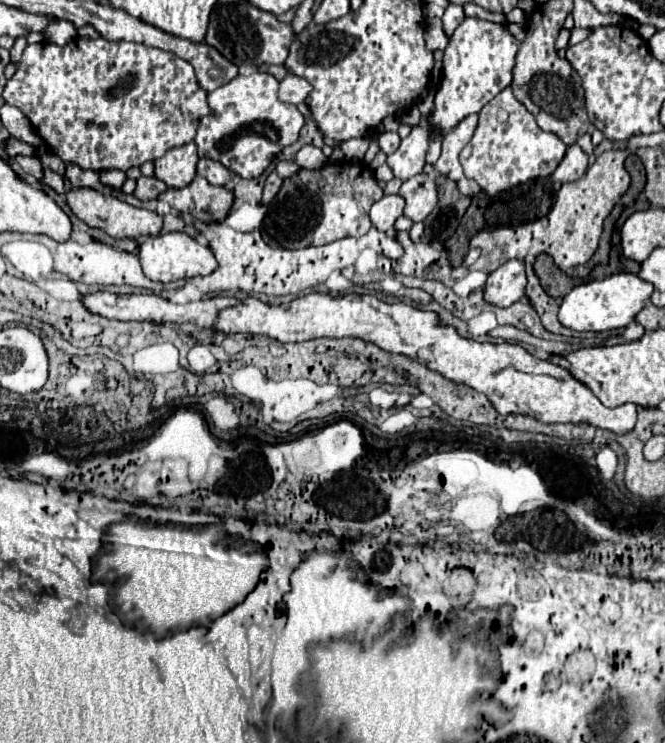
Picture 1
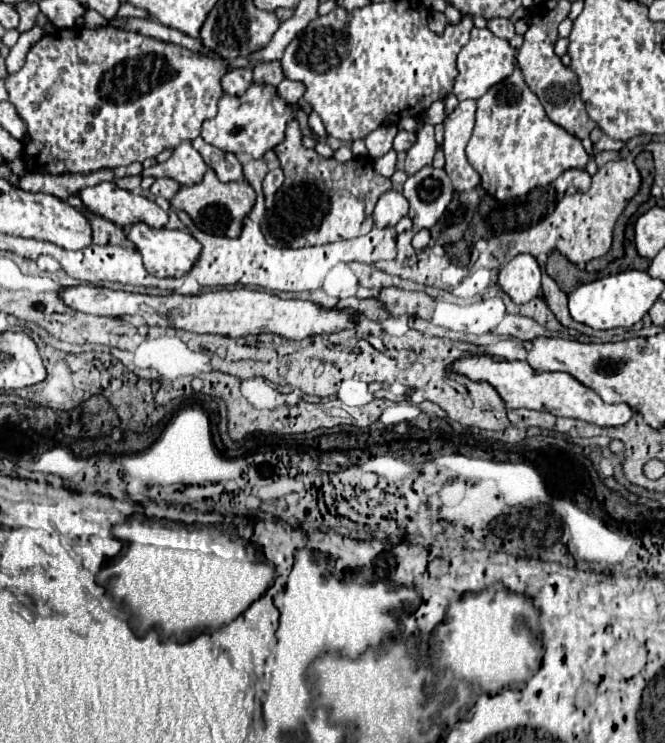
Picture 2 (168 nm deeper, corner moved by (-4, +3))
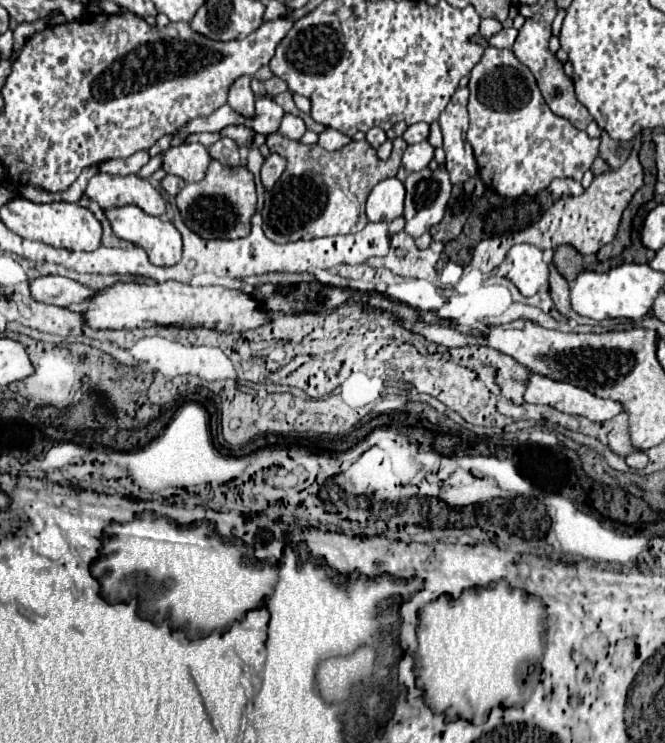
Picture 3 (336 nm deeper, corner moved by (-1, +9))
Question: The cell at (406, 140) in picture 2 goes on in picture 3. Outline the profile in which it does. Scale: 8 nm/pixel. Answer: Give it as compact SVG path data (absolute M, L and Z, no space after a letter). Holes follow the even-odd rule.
M418 122L418 124L408 126L408 130L402 134L402 138L404 138L408 144L418 144L418 142L426 140L428 134L430 134L430 124Z

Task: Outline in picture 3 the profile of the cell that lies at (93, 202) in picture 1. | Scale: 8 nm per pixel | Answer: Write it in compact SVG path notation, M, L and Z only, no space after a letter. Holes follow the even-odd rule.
M98 172L94 178L90 178L86 196L90 200L96 200L104 210L126 204L136 204L152 216L162 216L166 210L166 202L160 190L156 190L148 180L140 178L138 174L112 176Z

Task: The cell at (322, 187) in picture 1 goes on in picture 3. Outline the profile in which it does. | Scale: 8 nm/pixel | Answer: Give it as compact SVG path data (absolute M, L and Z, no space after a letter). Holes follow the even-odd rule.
M270 134L266 144L270 152L278 152L288 160L282 178L274 184L270 200L262 210L264 234L274 242L314 240L320 236L360 232L368 223L365 206L370 190L380 180L396 176L400 158L408 146L404 138L396 138L392 156L388 160L380 160L366 140L352 140L336 152L328 152L318 144L306 146L302 142L286 140L278 134Z

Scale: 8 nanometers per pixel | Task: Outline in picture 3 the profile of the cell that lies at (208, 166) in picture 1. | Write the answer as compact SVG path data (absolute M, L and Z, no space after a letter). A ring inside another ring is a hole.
M220 138L216 144L210 146L210 156L218 162L222 162L224 166L238 166L240 158L238 158L238 146L234 140L230 138Z

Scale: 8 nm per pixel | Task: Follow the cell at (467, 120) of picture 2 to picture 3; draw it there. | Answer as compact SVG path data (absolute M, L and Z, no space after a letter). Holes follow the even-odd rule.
M458 88L438 120L444 134L446 170L450 174L452 184L466 182L468 178L478 174L472 146L466 140L466 130L468 130L466 102L468 102L468 88Z

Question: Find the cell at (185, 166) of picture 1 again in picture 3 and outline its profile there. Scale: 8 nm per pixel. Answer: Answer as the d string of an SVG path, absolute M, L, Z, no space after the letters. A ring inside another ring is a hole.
M180 144L164 152L162 168L186 182L200 182L206 176L210 160L212 158L202 144Z

